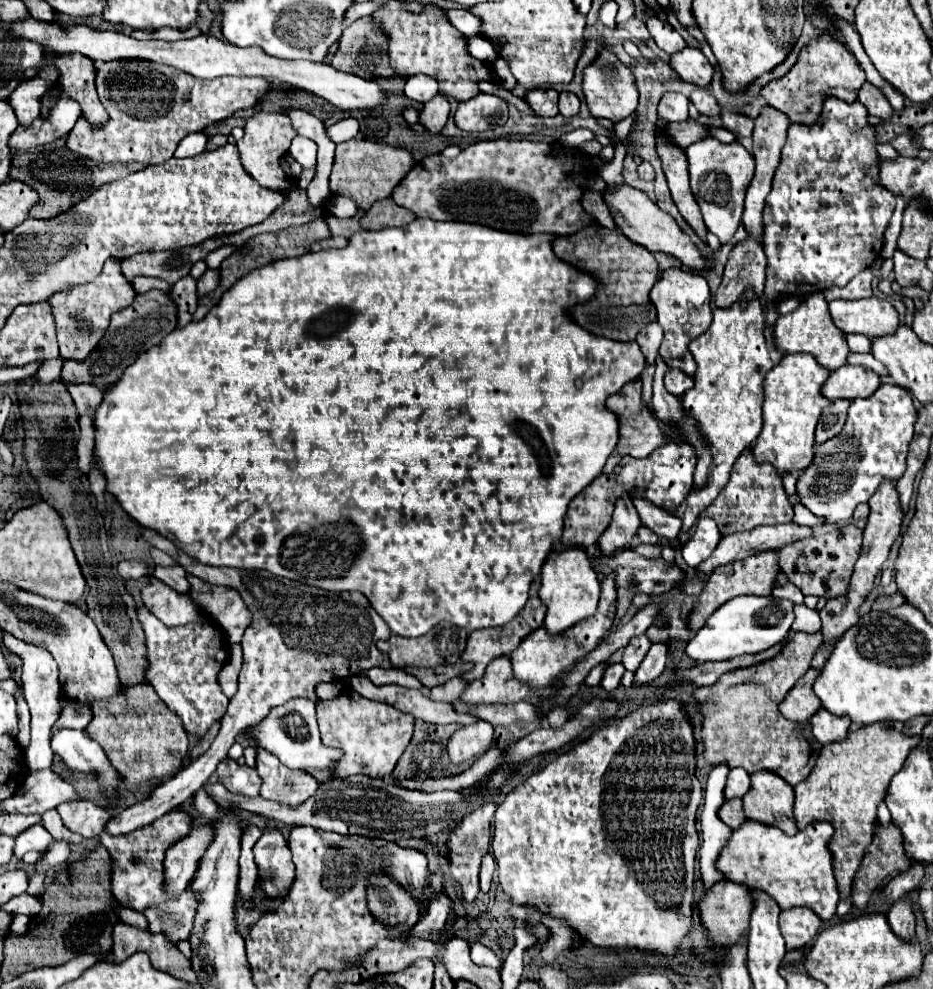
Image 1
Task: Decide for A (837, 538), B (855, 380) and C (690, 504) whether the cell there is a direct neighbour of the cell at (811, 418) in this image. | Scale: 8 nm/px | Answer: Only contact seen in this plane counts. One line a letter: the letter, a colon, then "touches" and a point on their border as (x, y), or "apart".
A: apart
B: touches (822, 385)
C: touches (762, 408)

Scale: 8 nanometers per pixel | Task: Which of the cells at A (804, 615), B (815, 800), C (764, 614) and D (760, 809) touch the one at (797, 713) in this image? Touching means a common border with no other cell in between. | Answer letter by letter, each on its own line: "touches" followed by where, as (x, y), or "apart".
A: apart
B: apart
C: apart
D: apart

